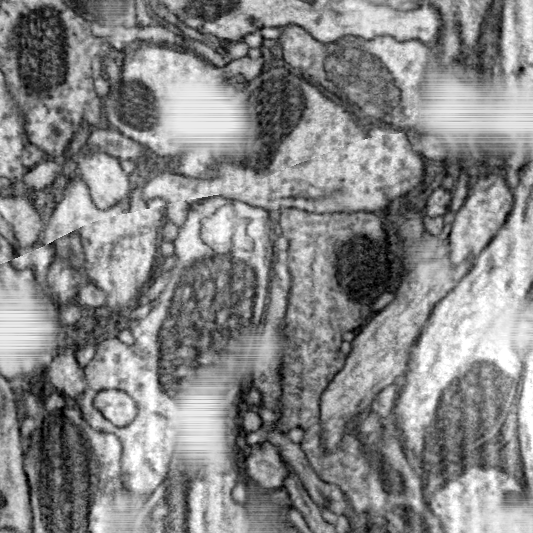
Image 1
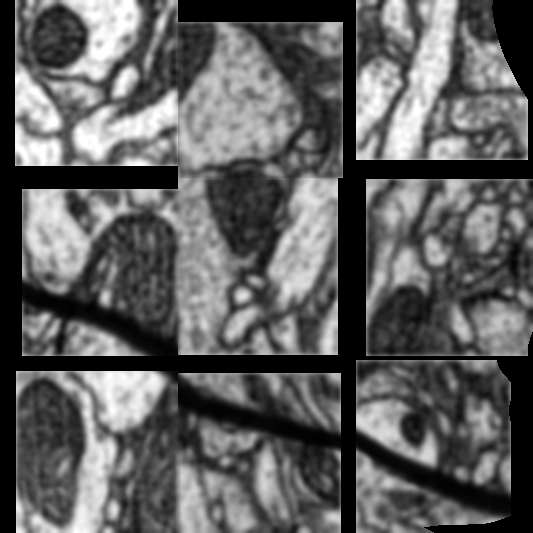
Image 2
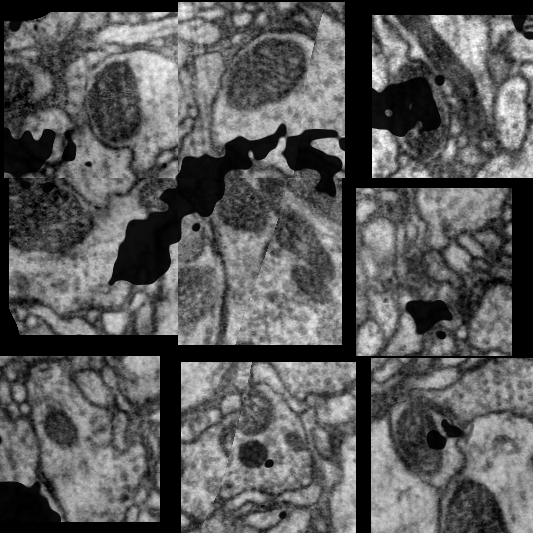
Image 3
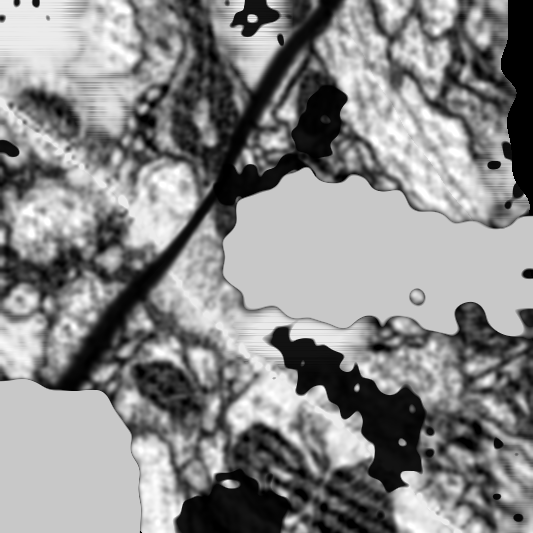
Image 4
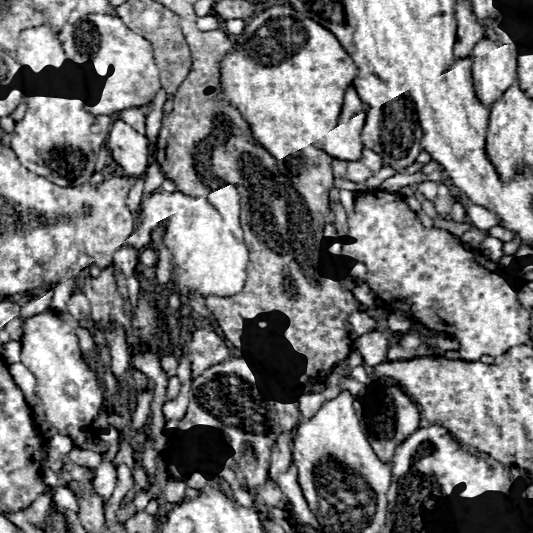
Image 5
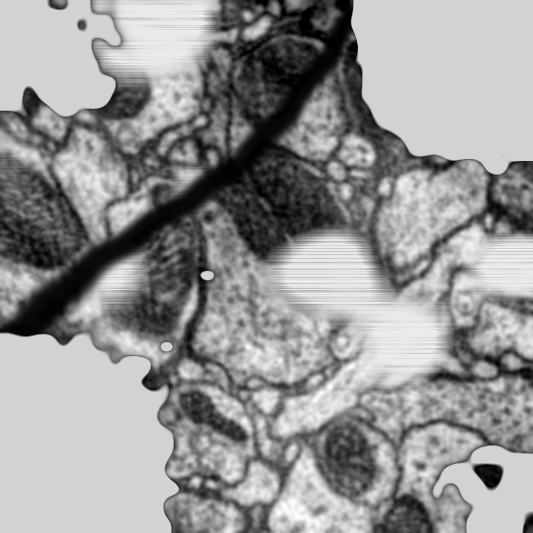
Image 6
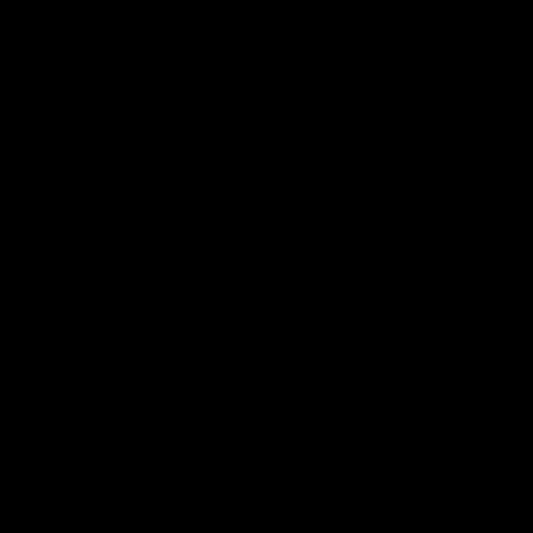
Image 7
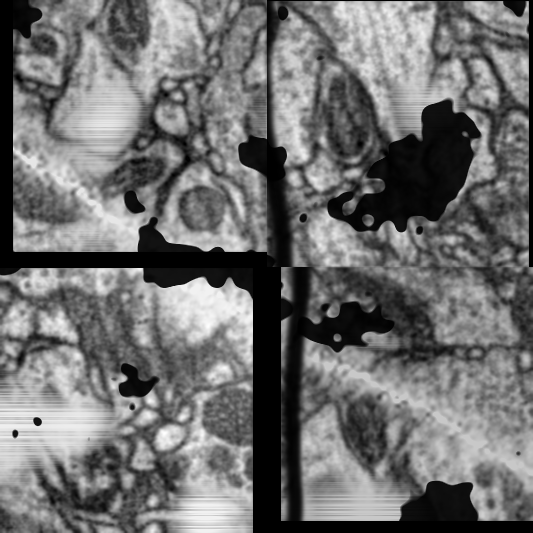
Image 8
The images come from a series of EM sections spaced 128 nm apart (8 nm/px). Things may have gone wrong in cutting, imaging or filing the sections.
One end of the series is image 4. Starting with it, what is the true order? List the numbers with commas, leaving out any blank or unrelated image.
4, 5, 8, 3, 6, 2, 1

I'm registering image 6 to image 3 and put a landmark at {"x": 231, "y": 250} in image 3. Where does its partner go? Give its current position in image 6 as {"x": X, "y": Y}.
{"x": 202, "y": 215}

